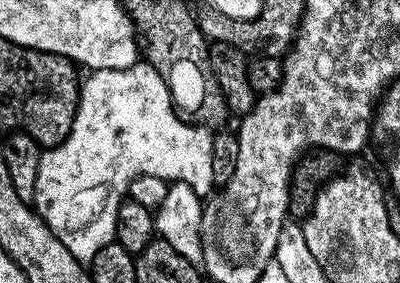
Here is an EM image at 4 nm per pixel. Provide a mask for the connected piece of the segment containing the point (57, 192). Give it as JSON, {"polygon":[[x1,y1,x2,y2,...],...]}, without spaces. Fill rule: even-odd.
{"polygon":[[138,61,133,67,127,69,101,68,94,69,82,80,79,91,79,103,75,110,75,122,71,128,71,134,68,135,60,145,48,148,46,152,39,158,39,166,37,167,37,187,35,188,35,200,33,208,44,221,47,222,49,228,53,231,53,235,61,238,64,245,67,246,69,255,73,255,73,259,84,263,90,263,93,255,97,255,97,251,101,251,101,247,112,244,115,241,115,223,114,215,116,211,123,205,125,198,128,196,130,183,135,177,153,176,161,178,163,173,187,173,187,169,183,169,183,161,175,161,175,153,171,153,171,149,183,149,183,141,195,141,195,133,208,133,206,126,197,126,187,122,176,110,172,103,171,92,168,85,161,75,157,75,156,69,146,61],[191,125,191,133,183,133,183,129,187,129]]}

